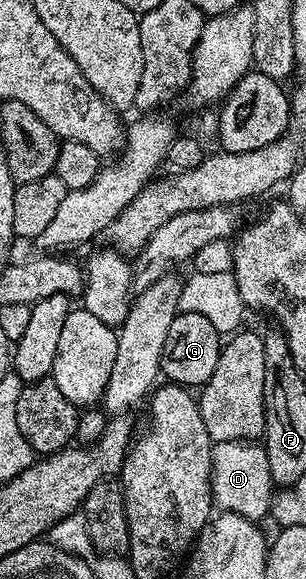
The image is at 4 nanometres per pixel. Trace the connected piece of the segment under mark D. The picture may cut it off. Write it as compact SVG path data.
M247 439L214 443L211 485L213 502L218 512L230 511L254 521L261 521L264 515L266 518L273 505L275 484L271 477L271 461L264 446L260 442Z

